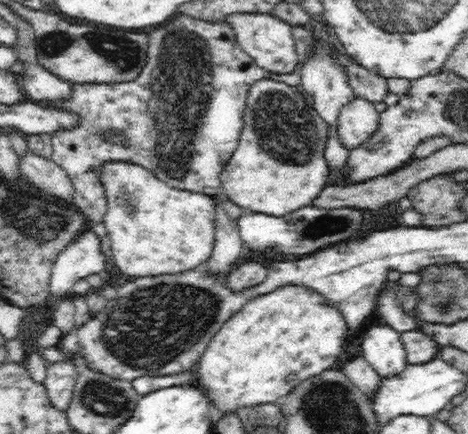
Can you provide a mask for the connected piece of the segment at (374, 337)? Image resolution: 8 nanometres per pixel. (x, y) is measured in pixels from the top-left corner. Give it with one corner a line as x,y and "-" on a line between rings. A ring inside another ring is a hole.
388,325
370,327
364,331
362,355
381,378
398,373
405,368
406,352
401,335

